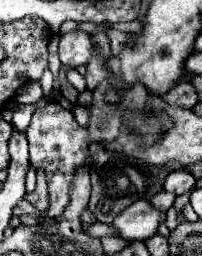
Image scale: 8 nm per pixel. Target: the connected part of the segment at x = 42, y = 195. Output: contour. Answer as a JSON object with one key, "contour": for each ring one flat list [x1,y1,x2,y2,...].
{"contour":[[37,172,37,188,33,194,25,196,35,208,45,210,49,206,49,192,47,192,47,180,45,180,45,172]]}

